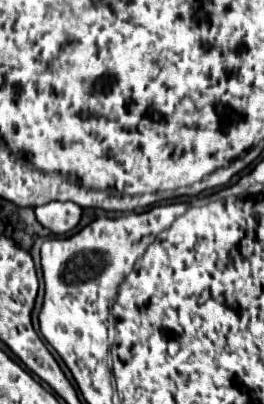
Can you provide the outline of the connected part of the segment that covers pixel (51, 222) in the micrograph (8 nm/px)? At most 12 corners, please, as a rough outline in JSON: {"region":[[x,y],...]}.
{"region":[[74,202],[36,206],[38,222],[52,234],[66,234],[80,222]]}

